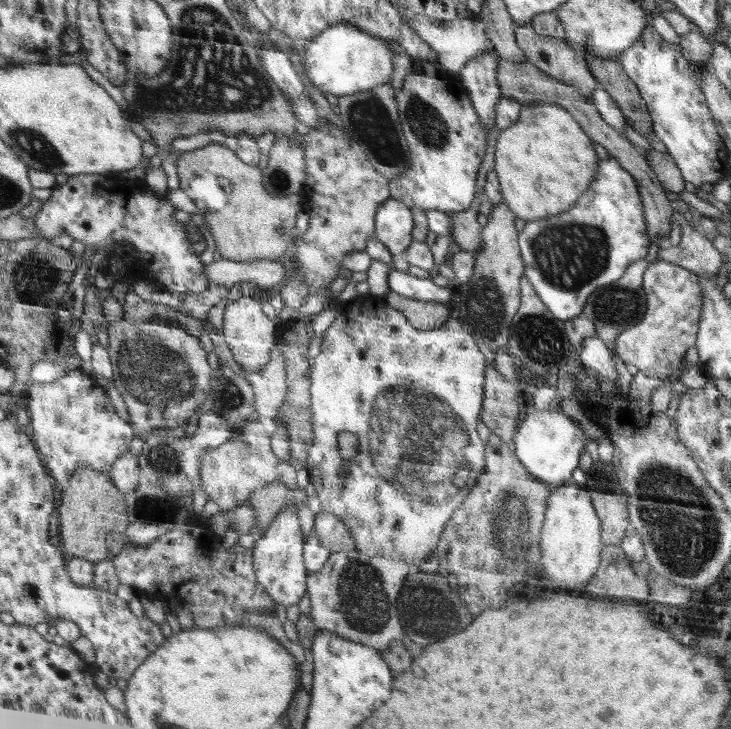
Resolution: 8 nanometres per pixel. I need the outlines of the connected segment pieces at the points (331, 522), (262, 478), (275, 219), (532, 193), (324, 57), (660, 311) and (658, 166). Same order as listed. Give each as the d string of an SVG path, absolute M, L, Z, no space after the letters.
M320 511L314 515L314 532L320 542L332 553L356 549L356 540L352 538L348 527L334 514Z
M256 417L240 426L232 440L204 453L202 461L202 493L214 500L220 511L232 510L244 504L250 494L274 480L283 483L289 490L298 488L297 470L274 456L273 450L270 450L270 436Z
M210 142L198 150L179 154L177 172L182 190L187 188L188 180L198 176L200 172L210 172L214 176L230 180L232 192L226 208L214 214L204 214L204 220L214 237L217 253L221 258L234 262L252 262L286 256L286 250L294 244L294 240L298 240L296 214L301 210L301 197L298 194L276 197L268 193L263 184L262 170L240 160L228 144Z
M537 102L521 107L518 121L500 132L496 142L494 172L497 172L503 198L516 218L525 221L554 217L566 213L572 204L587 192L599 174L599 162L590 144L591 137L578 128L579 122L564 107L555 103Z
M348 23L332 25L307 44L304 50L305 55L301 56L301 59L304 60L304 72L324 96L326 92L329 92L339 98L343 95L375 89L376 86L382 86L390 81L390 76L394 72L394 50L388 45L388 41L389 39L368 33L356 25Z
M656 260L644 274L644 286L647 290L648 310L644 312L642 321L637 322L630 328L620 333L616 337L616 344L613 350L615 356L624 365L634 365L638 367L639 372L648 377L666 379L678 375L678 371L684 368L686 353L690 347L696 345L697 334L699 330L700 312L702 312L702 296L704 289L698 285L700 277L691 270L686 270L682 266L663 260Z
M654 149L646 152L644 158L650 165L650 169L656 173L656 177L666 191L672 191L678 195L682 194L685 189L685 180L682 178L680 169L674 159L668 154L657 152Z

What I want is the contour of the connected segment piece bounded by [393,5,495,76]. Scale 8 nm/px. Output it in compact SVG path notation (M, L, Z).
M397 5L393 6L397 10L401 10L401 14L407 20L408 25L412 26L416 33L420 33L420 37L424 39L424 42L427 42L432 49L438 52L438 67L444 68L445 72L450 73L451 76L456 76L468 60L472 60L472 58L476 58L476 56L480 56L484 52L493 52L495 50L490 37L486 35L486 24L479 20L463 19L442 24L433 22L422 14L400 9Z

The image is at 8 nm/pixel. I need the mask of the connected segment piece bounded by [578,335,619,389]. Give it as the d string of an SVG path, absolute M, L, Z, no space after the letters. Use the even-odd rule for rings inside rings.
M590 336L582 342L580 354L578 355L580 361L592 369L598 377L606 377L610 382L617 387L619 378L618 369L613 362L612 354L607 348L606 343L600 340L598 336Z

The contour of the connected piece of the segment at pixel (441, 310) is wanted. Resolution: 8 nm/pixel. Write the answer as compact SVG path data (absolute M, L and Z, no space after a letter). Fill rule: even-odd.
M392 291L384 296L384 299L388 305L403 311L407 316L407 321L420 330L442 327L444 320L448 318L446 303L421 301Z

